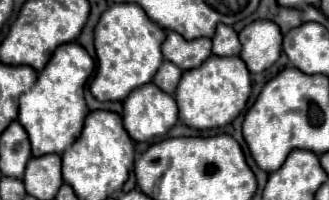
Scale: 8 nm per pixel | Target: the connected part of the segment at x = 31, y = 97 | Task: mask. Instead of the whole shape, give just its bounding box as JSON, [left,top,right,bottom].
[18,43,95,157]

